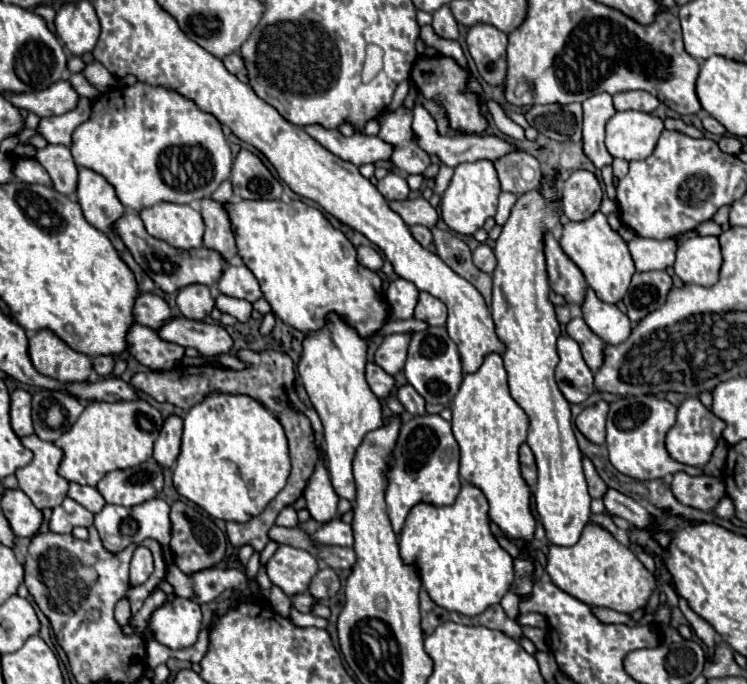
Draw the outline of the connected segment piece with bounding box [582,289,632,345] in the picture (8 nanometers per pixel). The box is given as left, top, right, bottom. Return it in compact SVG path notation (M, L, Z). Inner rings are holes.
M592 289L586 291L582 313L586 325L608 345L618 345L620 341L626 341L628 333L632 331L628 315L622 313L616 305L600 301Z

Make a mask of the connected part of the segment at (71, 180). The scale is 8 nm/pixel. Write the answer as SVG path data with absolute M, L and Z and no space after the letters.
M48 143L44 149L36 151L36 159L50 173L50 177L54 181L54 189L58 193L72 195L76 191L78 169L76 169L72 155L70 155L70 149L66 145Z

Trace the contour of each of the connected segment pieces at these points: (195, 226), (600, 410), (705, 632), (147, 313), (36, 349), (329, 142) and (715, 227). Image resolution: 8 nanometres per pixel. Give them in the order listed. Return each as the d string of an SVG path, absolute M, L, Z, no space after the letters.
M156 203L150 209L142 209L140 217L152 237L176 249L202 247L204 221L200 211L192 205Z
M598 401L596 405L586 407L578 417L576 417L576 427L578 431L592 443L604 445L604 423L606 423L606 413L608 413L608 403Z
M678 599L678 607L680 607L680 611L684 613L684 617L688 619L688 623L690 623L690 627L694 629L694 633L708 645L708 647L714 647L714 643L716 643L716 631L714 631L714 627L710 625L710 623L706 623L700 615L696 615L692 609L690 609L690 605L688 605L688 601L686 599Z
M140 293L134 301L134 319L140 325L158 329L164 321L172 317L168 303L154 293Z
M42 329L30 337L28 355L38 373L62 383L88 381L92 375L90 357L70 349L48 329Z
M318 123L302 127L312 139L316 139L322 147L326 147L332 155L350 161L354 165L386 161L392 155L392 147L378 137L368 137L364 133L354 133L352 137L344 137L338 129L326 129Z
M712 220L700 224L695 230L702 236L714 235L719 237L722 233L720 225L716 224Z

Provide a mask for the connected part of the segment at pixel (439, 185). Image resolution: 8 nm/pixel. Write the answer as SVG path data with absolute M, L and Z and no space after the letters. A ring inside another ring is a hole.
M441 165L438 174L435 177L435 188L434 193L438 195L442 195L444 191L447 189L452 176L454 174L454 169L451 167L448 167L446 165Z

